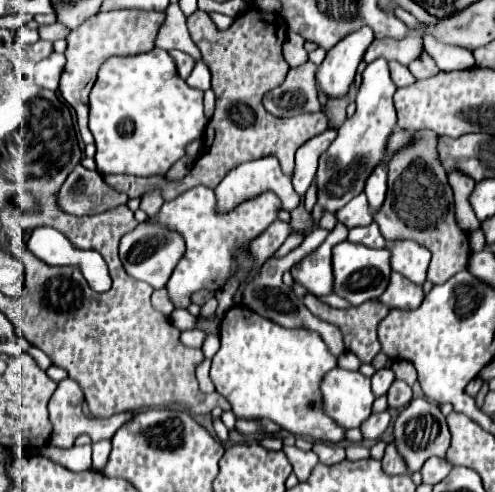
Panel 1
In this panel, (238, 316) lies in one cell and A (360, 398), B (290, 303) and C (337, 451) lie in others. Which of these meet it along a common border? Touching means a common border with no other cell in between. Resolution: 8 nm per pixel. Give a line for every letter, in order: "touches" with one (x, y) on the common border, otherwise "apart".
A: touches (322, 400)
B: touches (291, 327)
C: touches (328, 441)

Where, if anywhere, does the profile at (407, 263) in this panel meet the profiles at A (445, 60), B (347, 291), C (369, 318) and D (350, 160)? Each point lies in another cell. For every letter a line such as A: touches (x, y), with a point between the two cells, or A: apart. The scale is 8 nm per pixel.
A: apart
B: touches (388, 259)
C: apart
D: apart

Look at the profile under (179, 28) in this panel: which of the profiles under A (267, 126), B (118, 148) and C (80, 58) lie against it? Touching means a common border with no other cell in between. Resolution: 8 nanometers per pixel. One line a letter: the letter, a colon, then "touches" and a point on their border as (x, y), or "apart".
A: touches (195, 45)
B: touches (161, 48)
C: touches (159, 29)

